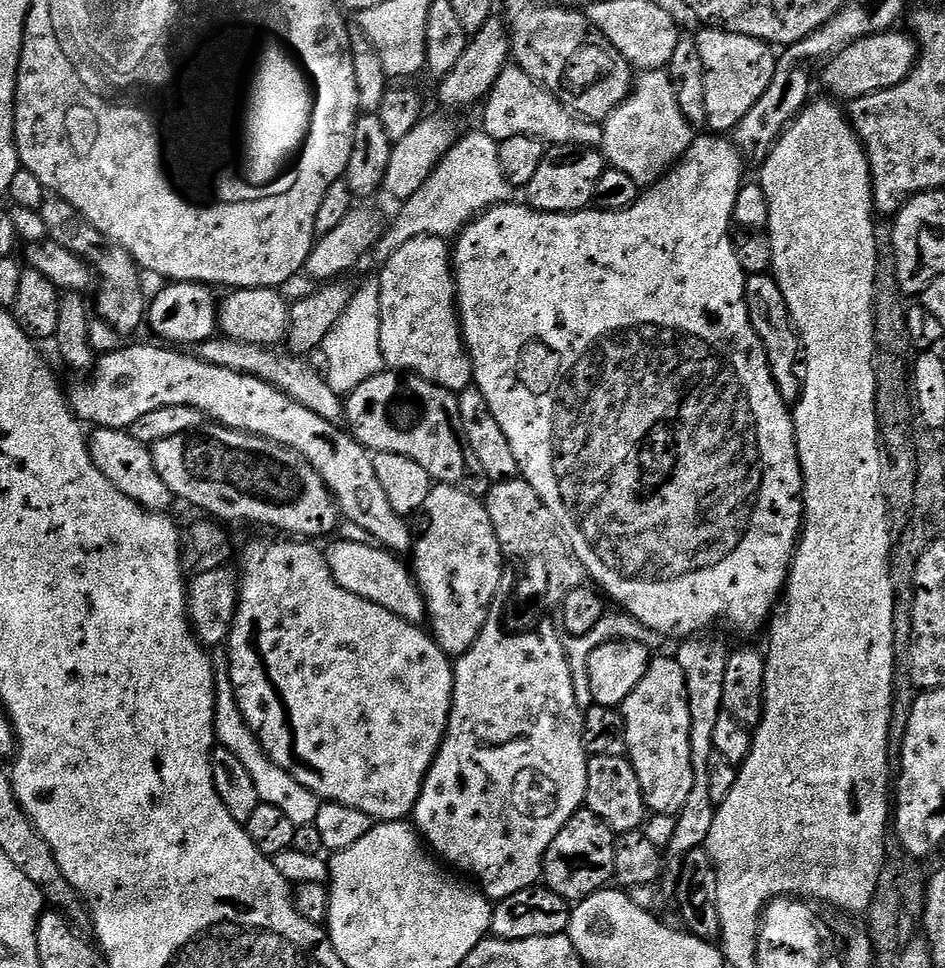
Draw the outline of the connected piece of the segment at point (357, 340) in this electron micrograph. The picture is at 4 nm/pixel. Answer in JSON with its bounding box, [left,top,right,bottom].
[322,279,386,398]

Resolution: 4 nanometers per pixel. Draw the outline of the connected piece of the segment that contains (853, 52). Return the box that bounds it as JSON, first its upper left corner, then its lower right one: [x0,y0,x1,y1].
[823,30,917,102]

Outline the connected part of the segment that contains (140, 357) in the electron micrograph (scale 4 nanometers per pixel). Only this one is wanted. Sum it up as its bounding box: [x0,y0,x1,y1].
[70,344,414,554]

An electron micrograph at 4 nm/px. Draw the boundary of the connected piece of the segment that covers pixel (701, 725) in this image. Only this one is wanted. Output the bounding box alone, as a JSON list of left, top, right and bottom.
[666,638,730,858]

